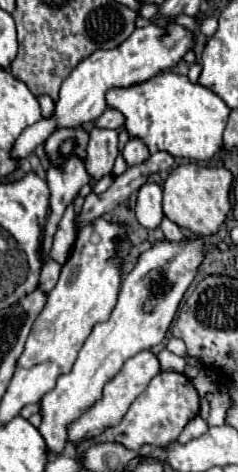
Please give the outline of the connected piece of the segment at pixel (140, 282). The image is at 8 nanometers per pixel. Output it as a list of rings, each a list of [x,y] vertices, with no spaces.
[[[186,239],[184,243],[160,241],[152,249],[144,251],[140,255],[136,267],[122,281],[122,289],[118,293],[118,303],[116,303],[110,319],[104,321],[104,323],[98,323],[92,329],[90,337],[86,339],[84,347],[78,353],[78,359],[74,363],[72,371],[60,375],[58,381],[56,381],[56,387],[40,399],[40,417],[42,417],[42,423],[40,423],[38,431],[44,437],[46,451],[50,455],[60,455],[66,449],[66,445],[68,445],[68,427],[76,419],[80,419],[96,401],[102,399],[104,385],[112,377],[118,375],[118,371],[122,369],[124,361],[130,359],[132,355],[136,355],[136,353],[140,353],[144,349],[152,349],[152,347],[156,347],[158,343],[164,341],[166,331],[168,331],[168,327],[170,327],[170,323],[172,323],[172,319],[174,319],[174,315],[178,311],[178,305],[180,305],[186,289],[190,287],[192,279],[196,277],[196,271],[198,271],[198,265],[202,263],[202,259],[204,259],[202,257],[202,241],[190,241],[190,239]]]

